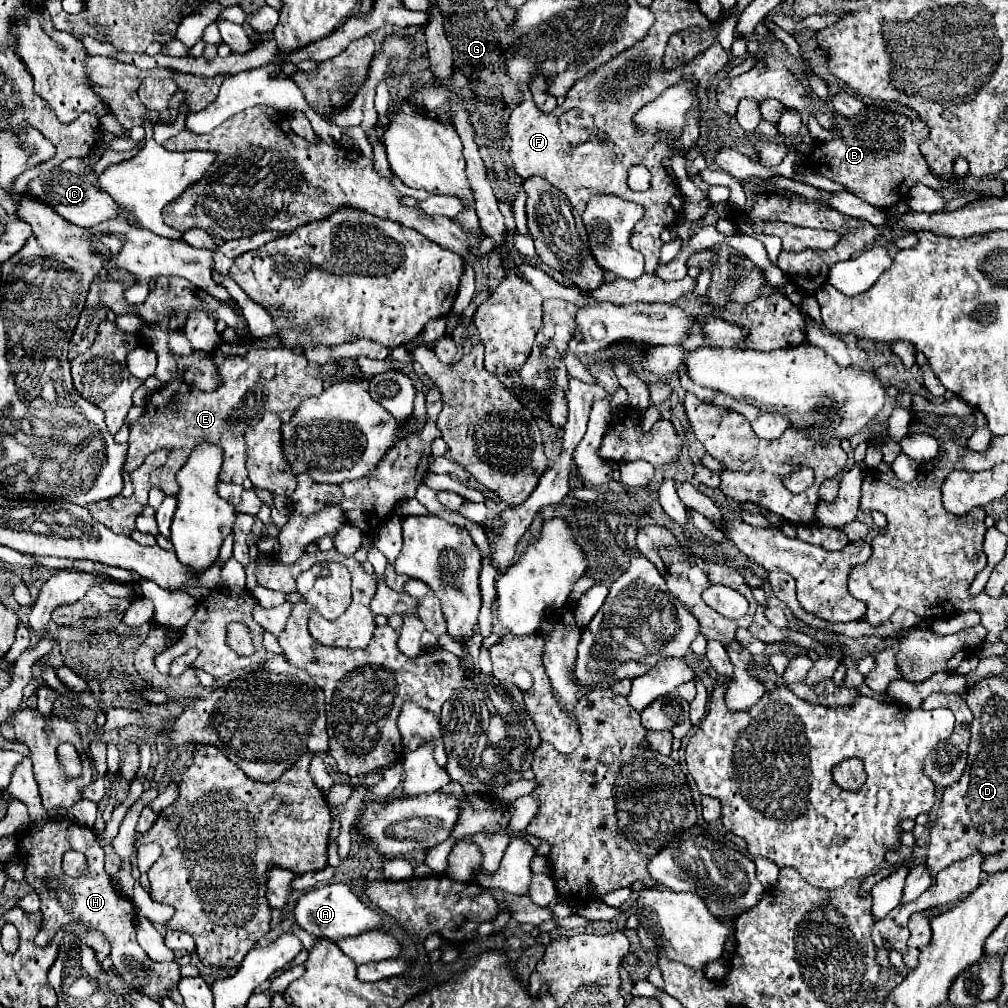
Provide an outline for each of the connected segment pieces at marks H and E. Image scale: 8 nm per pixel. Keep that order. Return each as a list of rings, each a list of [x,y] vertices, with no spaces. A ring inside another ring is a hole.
[[[69,817],[61,819],[49,819],[41,829],[27,827],[19,833],[15,833],[17,839],[17,851],[25,861],[25,881],[33,887],[33,891],[41,899],[41,915],[43,915],[43,927],[35,937],[37,945],[45,945],[53,939],[53,935],[59,931],[59,927],[69,925],[71,921],[83,921],[101,933],[111,941],[111,961],[113,969],[129,983],[129,989],[143,991],[145,995],[153,999],[167,997],[169,989],[175,989],[175,985],[181,979],[181,967],[189,963],[189,957],[181,957],[175,963],[157,963],[147,957],[147,953],[141,949],[141,945],[135,939],[135,907],[133,903],[117,891],[113,885],[113,879],[103,869],[103,849],[95,839],[95,833],[77,821]],[[75,849],[81,851],[87,859],[87,869],[79,877],[67,877],[61,871],[61,857],[65,851]]]
[[[223,343],[223,345],[219,345],[213,351],[213,363],[215,363],[217,373],[219,373],[219,387],[215,391],[211,391],[211,393],[199,391],[197,387],[185,385],[183,381],[175,381],[177,387],[173,387],[173,383],[169,383],[169,385],[165,385],[163,395],[161,395],[161,389],[159,389],[147,399],[145,413],[131,425],[125,469],[131,473],[131,471],[135,471],[141,465],[141,461],[149,453],[159,451],[159,449],[169,449],[167,463],[161,469],[151,473],[151,485],[153,487],[161,487],[169,495],[175,495],[179,491],[179,483],[177,483],[175,475],[185,465],[185,461],[191,455],[191,451],[197,445],[201,445],[201,443],[213,443],[213,445],[223,449],[223,465],[221,465],[219,479],[225,481],[225,483],[243,485],[243,481],[247,479],[247,467],[245,467],[247,449],[245,449],[245,437],[243,437],[245,429],[249,425],[259,423],[263,413],[281,413],[281,411],[287,411],[287,409],[297,409],[301,401],[305,401],[305,399],[309,399],[313,395],[319,395],[323,391],[323,379],[311,377],[307,373],[307,359],[303,355],[297,357],[292,350],[285,347],[261,348],[257,347],[255,343],[253,345],[229,345],[229,343]],[[267,365],[275,365],[277,367],[277,375],[271,381],[265,381],[265,379],[259,377],[259,371],[263,367],[267,367]]]

